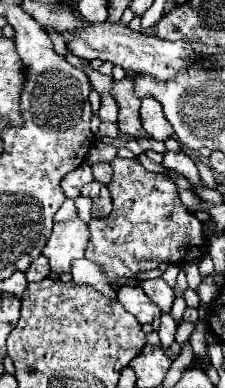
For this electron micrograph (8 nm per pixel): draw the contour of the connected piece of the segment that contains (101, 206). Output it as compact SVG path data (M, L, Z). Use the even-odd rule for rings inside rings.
M93 181L93 183L83 187L81 195L89 197L93 201L91 213L95 219L105 219L111 213L111 193L105 185L99 185L97 181Z

